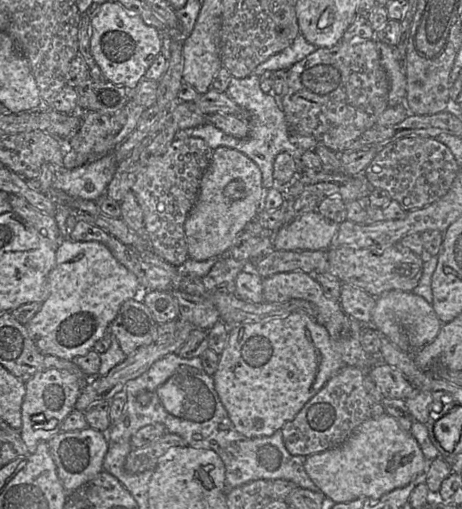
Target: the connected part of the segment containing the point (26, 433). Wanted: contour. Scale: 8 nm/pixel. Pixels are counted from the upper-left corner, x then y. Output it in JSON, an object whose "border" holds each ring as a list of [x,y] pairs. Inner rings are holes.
{"border":[[[55,368],[36,373],[26,383],[26,393],[21,407],[22,427],[21,438],[27,448],[28,454],[33,454],[40,442],[48,442],[61,432],[64,419],[75,410],[76,401],[80,395],[80,380],[66,370]],[[45,420],[57,420],[52,429],[33,429],[33,425]]]}

